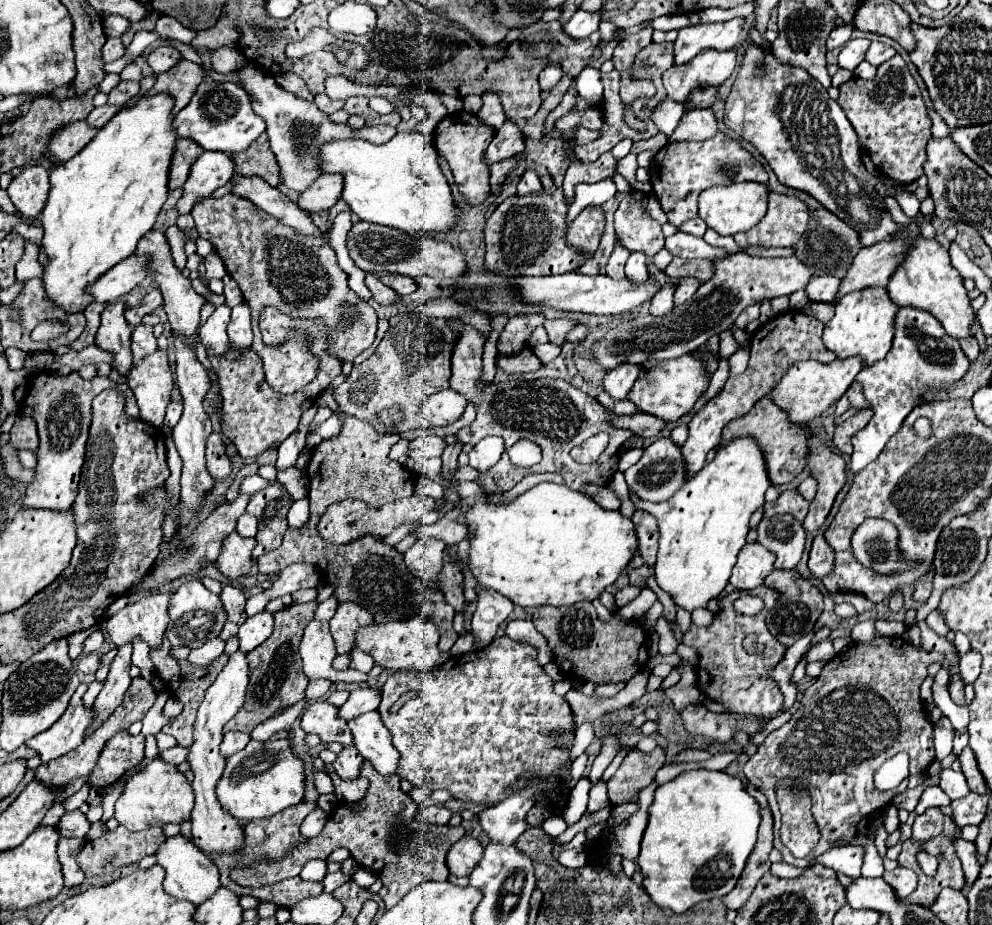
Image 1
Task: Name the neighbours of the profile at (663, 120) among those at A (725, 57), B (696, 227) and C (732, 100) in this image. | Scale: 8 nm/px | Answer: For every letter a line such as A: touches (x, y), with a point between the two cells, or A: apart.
A: touches (675, 101)
B: apart
C: apart

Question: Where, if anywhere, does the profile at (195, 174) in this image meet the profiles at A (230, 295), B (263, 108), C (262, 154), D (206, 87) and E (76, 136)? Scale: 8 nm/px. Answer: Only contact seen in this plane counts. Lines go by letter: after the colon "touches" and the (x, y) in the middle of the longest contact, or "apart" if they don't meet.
A: apart
B: apart
C: touches (232, 161)
D: touches (216, 150)
E: apart

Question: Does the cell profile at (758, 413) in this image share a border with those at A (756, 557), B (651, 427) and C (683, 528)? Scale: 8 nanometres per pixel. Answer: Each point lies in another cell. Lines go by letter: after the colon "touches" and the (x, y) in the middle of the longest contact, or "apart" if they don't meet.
A: apart
B: apart
C: touches (759, 448)

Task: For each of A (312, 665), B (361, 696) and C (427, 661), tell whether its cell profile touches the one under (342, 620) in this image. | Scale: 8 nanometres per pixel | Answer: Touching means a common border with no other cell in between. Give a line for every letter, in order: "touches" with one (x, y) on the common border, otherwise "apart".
A: touches (332, 637)
B: apart
C: touches (358, 629)

